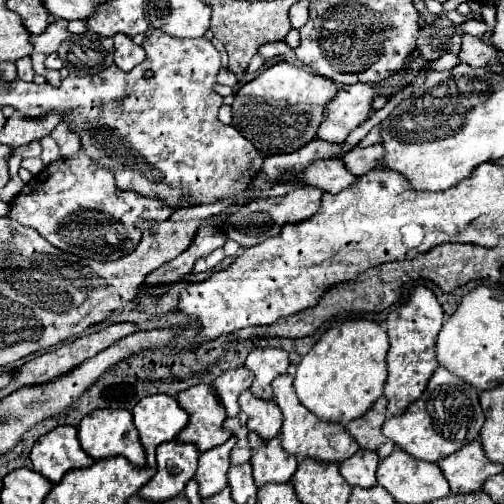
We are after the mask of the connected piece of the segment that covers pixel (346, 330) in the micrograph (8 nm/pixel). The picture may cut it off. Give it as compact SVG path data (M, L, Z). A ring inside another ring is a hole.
M344 320L330 326L312 350L302 358L294 376L294 390L300 402L320 420L348 424L364 416L386 382L388 334L382 324L372 320Z

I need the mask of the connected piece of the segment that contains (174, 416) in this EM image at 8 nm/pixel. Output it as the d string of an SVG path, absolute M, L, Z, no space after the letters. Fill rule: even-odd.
M166 394L146 396L134 408L134 424L140 432L140 442L146 450L146 462L156 466L156 448L162 442L170 442L188 424L188 414L180 408L176 398Z

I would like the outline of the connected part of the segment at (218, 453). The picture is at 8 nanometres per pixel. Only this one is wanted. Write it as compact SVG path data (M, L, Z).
M232 436L222 446L206 450L200 454L200 464L196 470L196 478L200 484L200 496L208 498L218 494L228 486L228 468L230 468L230 450L234 448L236 438Z

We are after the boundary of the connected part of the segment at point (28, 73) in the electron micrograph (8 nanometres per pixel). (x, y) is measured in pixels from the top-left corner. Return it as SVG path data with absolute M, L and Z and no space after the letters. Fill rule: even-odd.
M20 58L16 62L16 68L18 68L18 78L20 80L32 80L34 78L34 70L32 70L30 58Z

